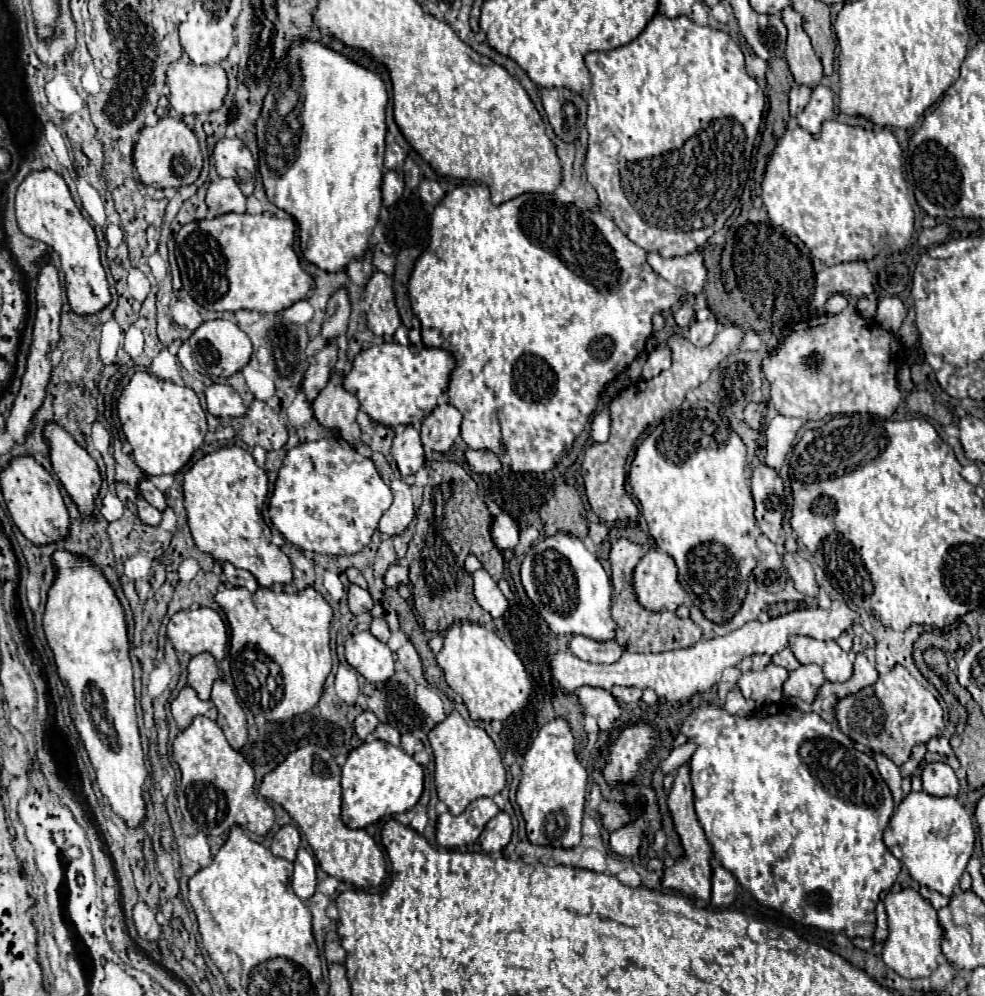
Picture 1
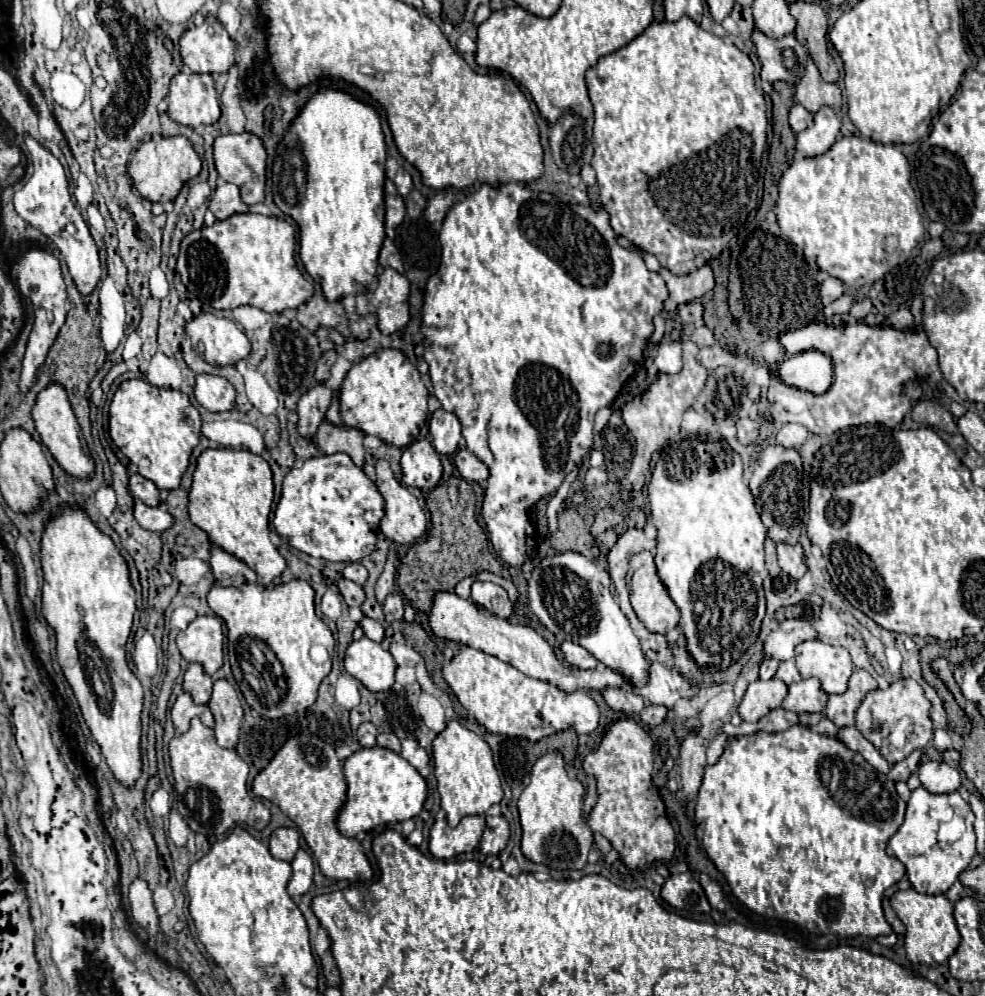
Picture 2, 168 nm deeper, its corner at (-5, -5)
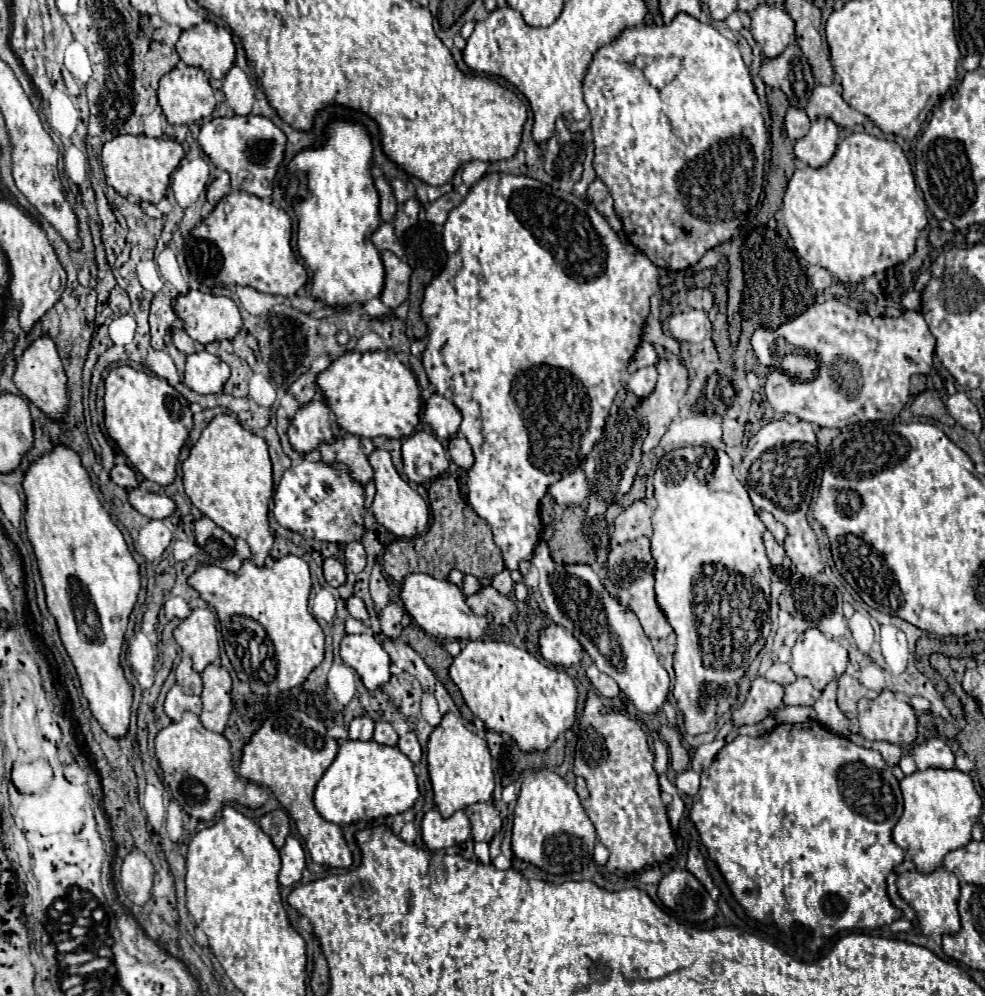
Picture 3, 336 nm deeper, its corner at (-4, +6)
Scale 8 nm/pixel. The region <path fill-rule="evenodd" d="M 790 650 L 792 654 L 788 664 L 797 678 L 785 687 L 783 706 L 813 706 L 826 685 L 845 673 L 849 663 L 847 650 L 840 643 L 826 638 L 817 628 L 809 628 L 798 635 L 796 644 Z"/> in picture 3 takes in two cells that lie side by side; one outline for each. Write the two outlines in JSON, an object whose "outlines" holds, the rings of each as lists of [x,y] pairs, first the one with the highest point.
{"outlines":[[[[809,628],[797,636],[788,664],[797,678],[806,678],[817,691],[845,673],[848,661],[847,650],[832,641],[817,628]]],[[[796,678],[784,689],[783,706],[813,706],[820,697],[809,679]]]]}

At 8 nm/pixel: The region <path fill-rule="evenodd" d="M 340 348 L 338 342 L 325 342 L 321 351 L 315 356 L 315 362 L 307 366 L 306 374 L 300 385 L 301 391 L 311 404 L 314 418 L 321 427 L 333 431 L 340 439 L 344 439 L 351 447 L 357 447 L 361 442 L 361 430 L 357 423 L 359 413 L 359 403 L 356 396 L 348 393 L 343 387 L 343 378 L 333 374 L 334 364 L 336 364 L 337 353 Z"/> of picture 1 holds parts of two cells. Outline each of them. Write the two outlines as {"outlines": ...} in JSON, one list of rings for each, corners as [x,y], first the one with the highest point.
{"outlines":[[[[325,342],[321,351],[315,356],[315,362],[307,366],[306,374],[300,385],[301,391],[312,404],[316,397],[326,387],[336,364],[337,353],[340,348],[338,342]]],[[[331,374],[328,384],[311,404],[314,418],[321,427],[333,431],[351,447],[361,442],[361,430],[357,423],[359,403],[356,396],[343,387],[343,378]]]]}

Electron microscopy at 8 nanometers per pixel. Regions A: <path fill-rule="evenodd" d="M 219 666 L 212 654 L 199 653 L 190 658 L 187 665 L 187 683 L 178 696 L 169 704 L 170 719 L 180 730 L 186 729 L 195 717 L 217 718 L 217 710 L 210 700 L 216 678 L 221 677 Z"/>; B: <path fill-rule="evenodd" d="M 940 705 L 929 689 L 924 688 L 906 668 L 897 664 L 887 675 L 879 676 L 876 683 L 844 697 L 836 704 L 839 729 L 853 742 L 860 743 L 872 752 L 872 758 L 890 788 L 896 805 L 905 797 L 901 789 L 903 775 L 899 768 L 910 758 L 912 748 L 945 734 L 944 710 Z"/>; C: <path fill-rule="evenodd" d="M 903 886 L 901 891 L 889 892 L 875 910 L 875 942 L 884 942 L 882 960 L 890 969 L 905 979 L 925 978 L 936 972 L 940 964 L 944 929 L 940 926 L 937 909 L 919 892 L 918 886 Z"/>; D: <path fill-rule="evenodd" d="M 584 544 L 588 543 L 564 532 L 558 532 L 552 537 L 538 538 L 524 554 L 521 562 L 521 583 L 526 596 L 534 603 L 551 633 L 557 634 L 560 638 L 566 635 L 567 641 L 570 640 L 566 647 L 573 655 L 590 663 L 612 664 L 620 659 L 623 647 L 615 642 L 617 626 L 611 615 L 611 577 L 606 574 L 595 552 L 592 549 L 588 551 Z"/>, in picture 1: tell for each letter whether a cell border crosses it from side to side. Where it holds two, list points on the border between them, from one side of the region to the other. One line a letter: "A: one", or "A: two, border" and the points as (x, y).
A: two, border (188, 686), (199, 698), (209, 700)
B: two, border (872, 752), (883, 752), (899, 767)
C: two, border (883, 901), (888, 929), (884, 942)
D: two, border (567, 637), (570, 634), (576, 633), (602, 642), (614, 641)

